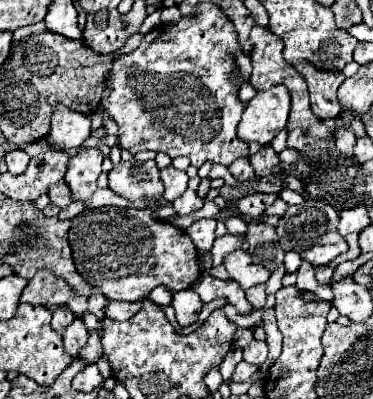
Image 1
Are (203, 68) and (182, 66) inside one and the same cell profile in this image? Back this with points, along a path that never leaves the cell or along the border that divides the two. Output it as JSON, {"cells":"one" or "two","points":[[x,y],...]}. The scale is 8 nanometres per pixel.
{"cells":"one","points":[[192,67]]}

